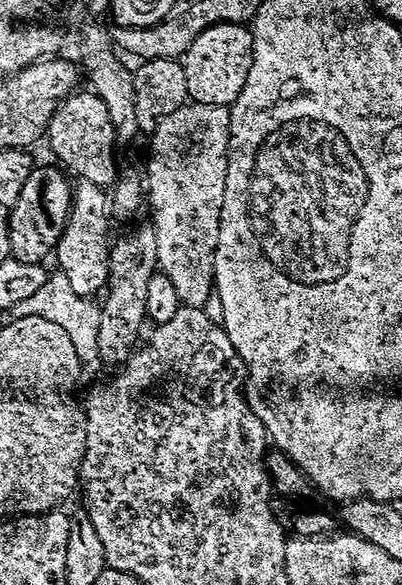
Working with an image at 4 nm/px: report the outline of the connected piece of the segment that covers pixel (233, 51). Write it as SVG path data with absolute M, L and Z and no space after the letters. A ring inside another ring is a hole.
M218 22L199 33L197 40L187 46L181 61L191 102L230 107L237 100L241 88L245 88L245 80L249 80L249 68L253 64L253 36L246 25Z

